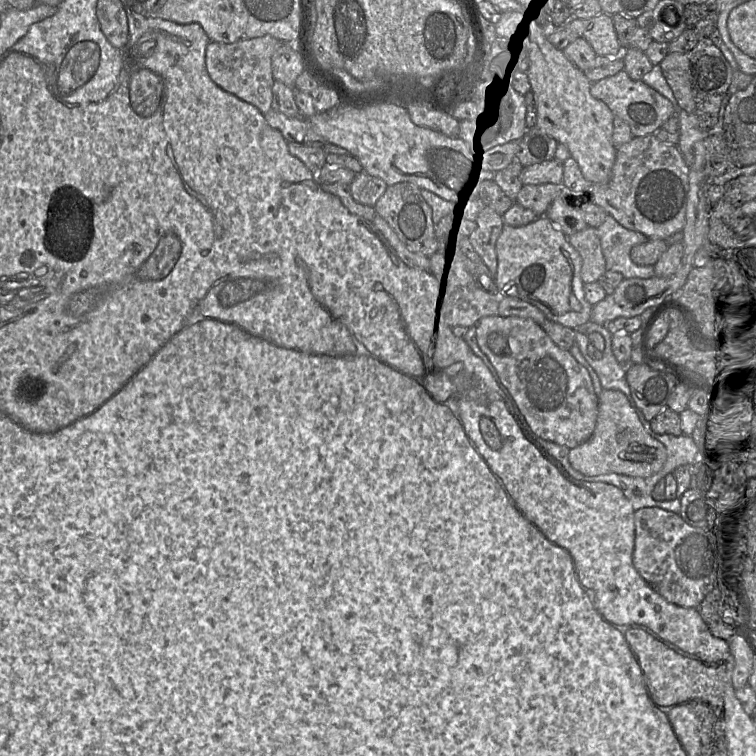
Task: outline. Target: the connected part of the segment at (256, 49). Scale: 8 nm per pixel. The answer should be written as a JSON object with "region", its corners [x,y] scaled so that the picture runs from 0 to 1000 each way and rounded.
{"region":[[[358,46],[321,52],[304,58],[278,53],[271,73],[274,94],[291,116],[339,140],[351,151],[360,144],[360,116],[364,108],[360,97],[360,74],[374,57]]]}

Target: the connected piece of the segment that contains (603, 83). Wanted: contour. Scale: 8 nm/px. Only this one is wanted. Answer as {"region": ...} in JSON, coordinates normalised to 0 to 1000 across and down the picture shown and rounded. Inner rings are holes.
{"region":[[[825,93],[783,110],[780,122],[786,130],[798,135],[807,144],[812,155],[831,164],[836,183],[865,179],[873,173],[872,168],[892,151],[892,142],[885,132],[848,107],[835,106]]]}

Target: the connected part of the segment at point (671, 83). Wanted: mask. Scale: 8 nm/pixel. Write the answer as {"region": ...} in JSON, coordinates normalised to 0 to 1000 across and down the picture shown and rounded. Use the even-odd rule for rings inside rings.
{"region":[[[939,49],[930,50],[907,70],[884,70],[872,85],[897,143],[906,148],[926,172],[943,169],[951,155],[955,134],[962,126],[971,94]]]}

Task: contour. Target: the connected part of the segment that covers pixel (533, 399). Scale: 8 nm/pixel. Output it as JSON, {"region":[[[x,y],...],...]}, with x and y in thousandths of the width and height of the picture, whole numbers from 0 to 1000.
{"region":[[[644,418],[636,421],[628,434],[635,463],[655,487],[657,505],[677,533],[692,570],[704,583],[717,579],[757,594],[782,578],[790,557],[791,525],[778,491],[753,464],[738,459],[702,422]]]}

